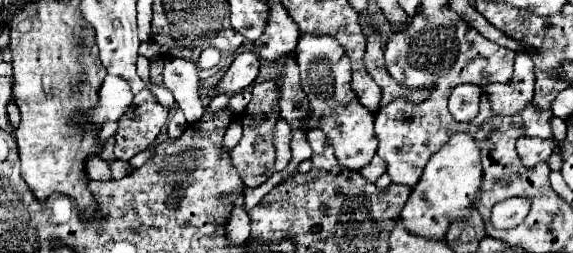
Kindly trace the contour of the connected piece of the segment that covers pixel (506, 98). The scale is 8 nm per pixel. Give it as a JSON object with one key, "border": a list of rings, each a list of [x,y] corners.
{"border":[[[517,53],[515,59],[515,77],[511,83],[489,83],[487,99],[491,103],[493,115],[517,115],[533,99],[533,63],[529,55]]]}

